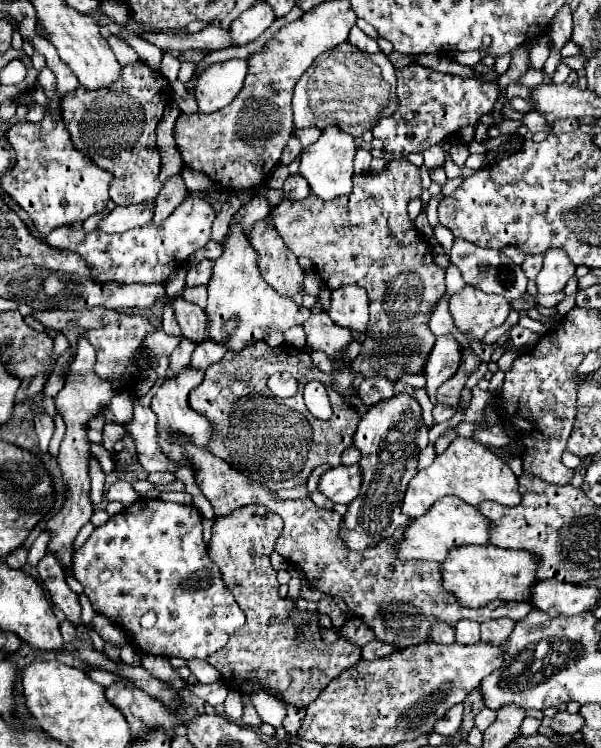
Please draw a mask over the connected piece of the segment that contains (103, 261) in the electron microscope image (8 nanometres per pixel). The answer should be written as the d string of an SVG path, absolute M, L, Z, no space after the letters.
M184 199L174 213L162 221L150 221L144 227L128 229L124 233L88 233L62 225L44 239L54 249L66 249L78 253L92 269L90 279L94 283L164 283L176 271L180 261L186 261L194 251L202 249L210 241L210 227L216 217L214 207L204 199Z

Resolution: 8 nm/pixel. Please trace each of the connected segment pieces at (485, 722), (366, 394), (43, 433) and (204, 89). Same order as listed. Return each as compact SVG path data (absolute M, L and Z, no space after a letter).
M482 709L478 715L476 715L476 727L480 729L480 731L486 731L492 723L496 721L496 711L492 711L492 709Z
M370 377L364 379L358 387L358 397L360 401L364 401L364 407L372 407L384 399L390 399L392 393L392 383L386 377Z
M40 413L40 415L34 417L34 427L36 427L38 439L40 439L40 451L46 453L48 451L48 443L50 443L52 433L54 433L54 421L50 419L50 415Z
M230 59L208 65L200 73L194 91L194 97L198 101L198 111L214 113L226 107L242 89L246 73L248 73L248 63L244 59Z

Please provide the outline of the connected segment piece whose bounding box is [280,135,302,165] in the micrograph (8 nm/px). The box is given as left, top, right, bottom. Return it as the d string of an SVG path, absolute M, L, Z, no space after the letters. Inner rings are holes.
M292 135L290 141L288 141L288 145L286 145L286 149L284 149L284 153L282 153L280 163L282 163L282 165L290 165L300 153L302 153L302 143L298 141L296 135Z

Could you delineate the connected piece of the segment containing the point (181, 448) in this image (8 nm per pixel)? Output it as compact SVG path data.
M186 367L186 369L182 369L176 377L166 379L166 381L160 385L158 393L154 395L154 399L152 399L152 411L156 413L156 419L158 419L158 421L156 421L156 427L158 427L158 451L160 451L168 461L172 461L178 469L180 469L180 467L190 467L190 469L194 469L194 465L192 465L192 461L188 459L186 443L174 443L174 439L176 439L176 437L186 437L190 445L194 445L194 447L198 447L198 449L206 449L206 447L208 447L208 441L210 441L210 437L212 437L212 433L214 433L212 423L208 423L208 419L206 419L204 415L196 413L196 411L190 407L190 403L188 403L188 393L202 383L202 377L204 377L204 371L196 371L196 369Z

